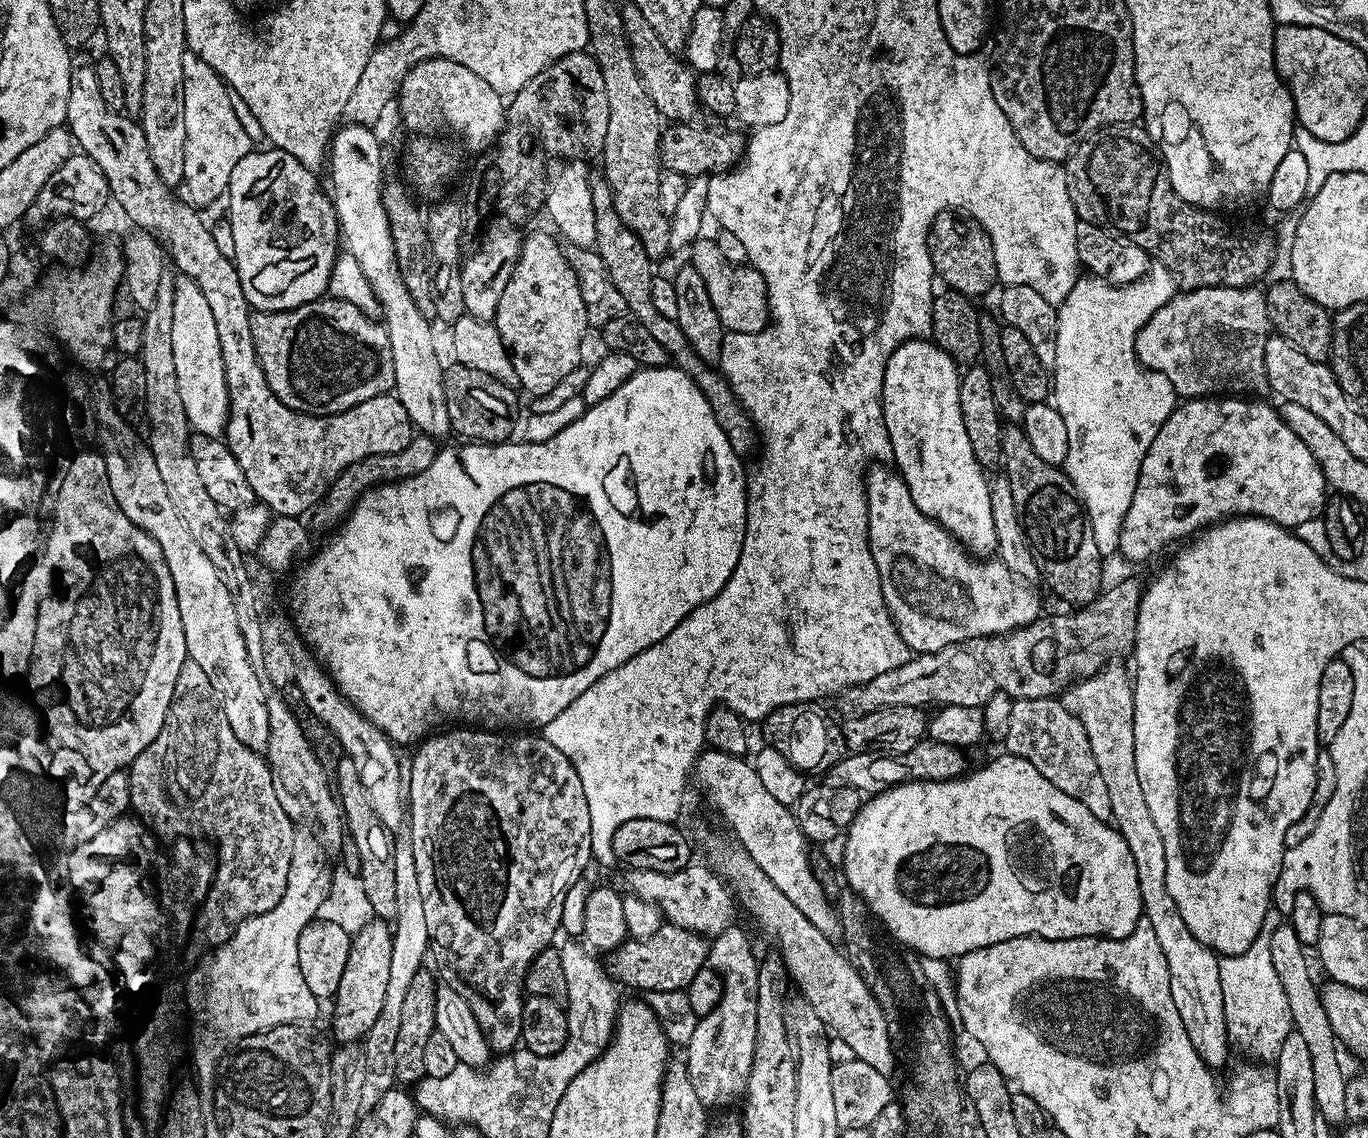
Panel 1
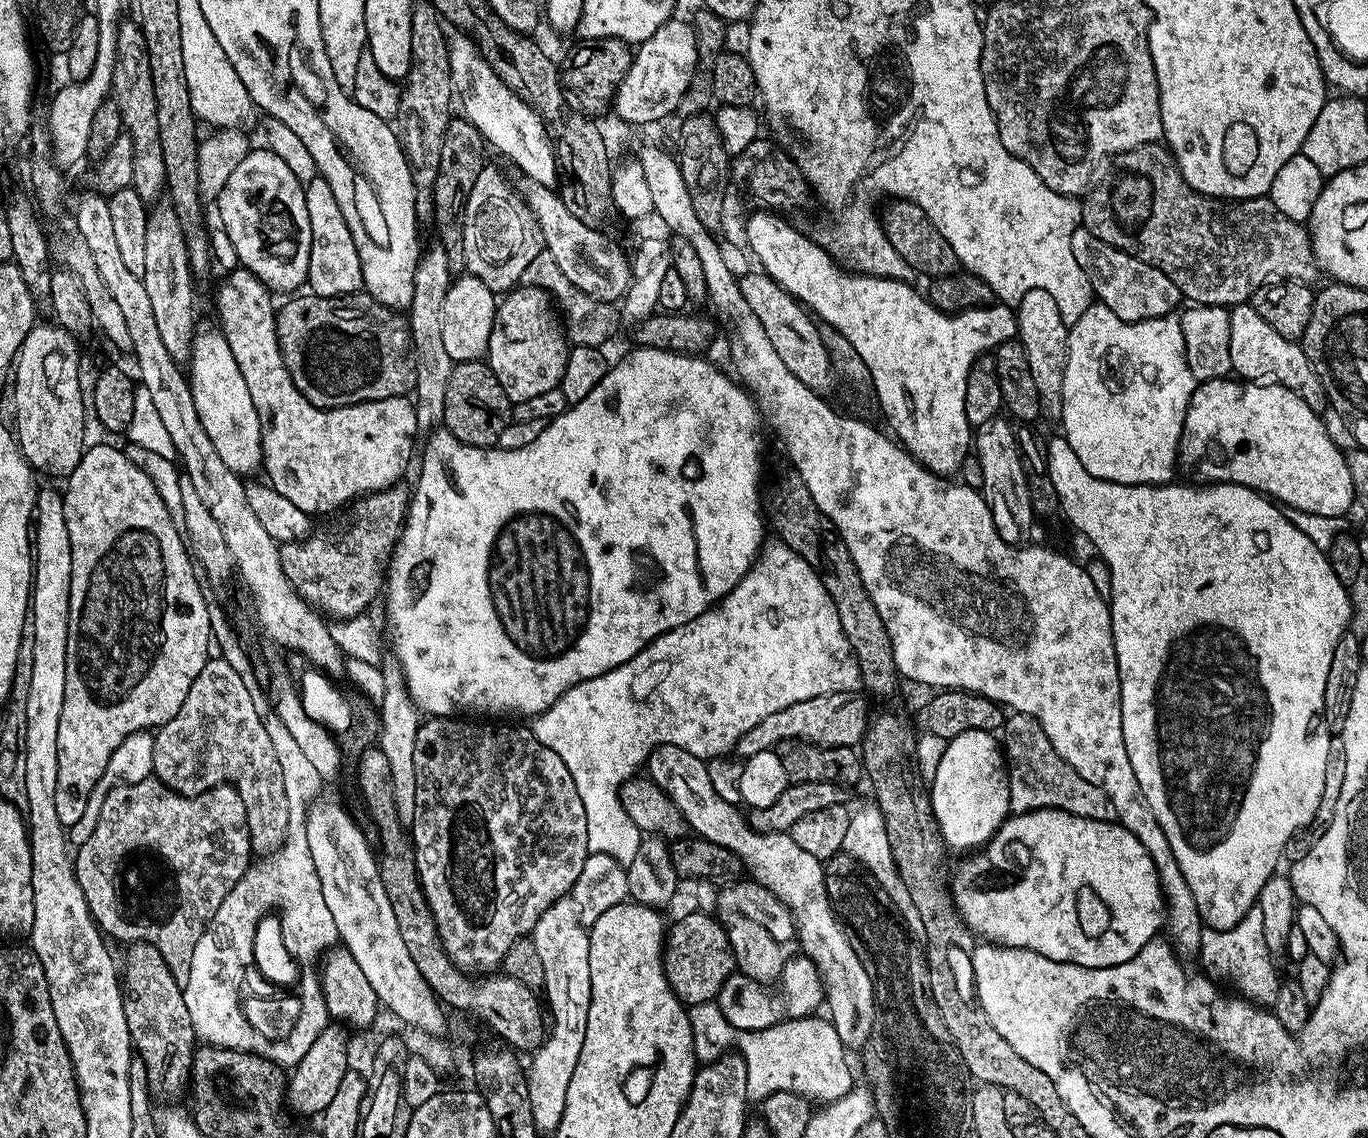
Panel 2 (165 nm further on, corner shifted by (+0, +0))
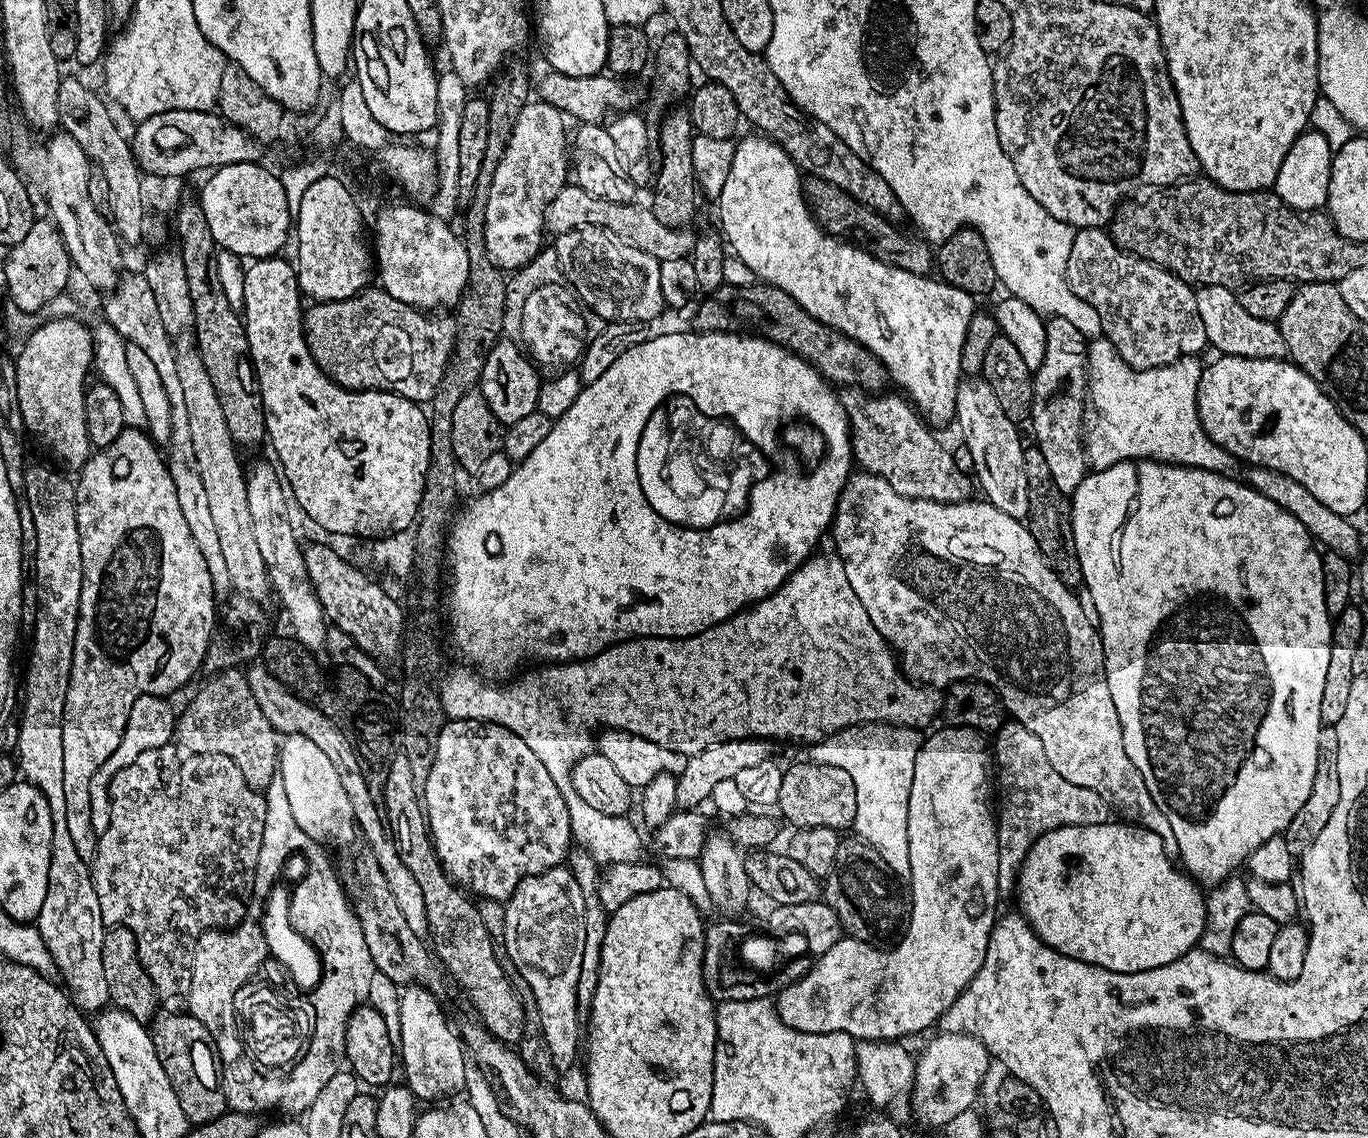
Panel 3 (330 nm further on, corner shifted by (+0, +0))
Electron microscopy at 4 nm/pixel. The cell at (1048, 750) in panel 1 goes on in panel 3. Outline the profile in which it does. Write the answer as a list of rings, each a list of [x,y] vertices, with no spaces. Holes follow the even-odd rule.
[[[1005,719],[993,740],[996,741],[991,741],[990,752],[994,757],[994,776],[1000,779],[996,817],[998,892],[1006,898],[1015,893],[1016,877],[1022,862],[1039,836],[1062,826],[1109,823],[1110,809],[1094,790],[1066,782],[1066,778],[1062,778],[1062,774],[1050,766],[1050,758],[1046,758],[1042,742],[1038,742],[1036,735],[1016,720]]]

